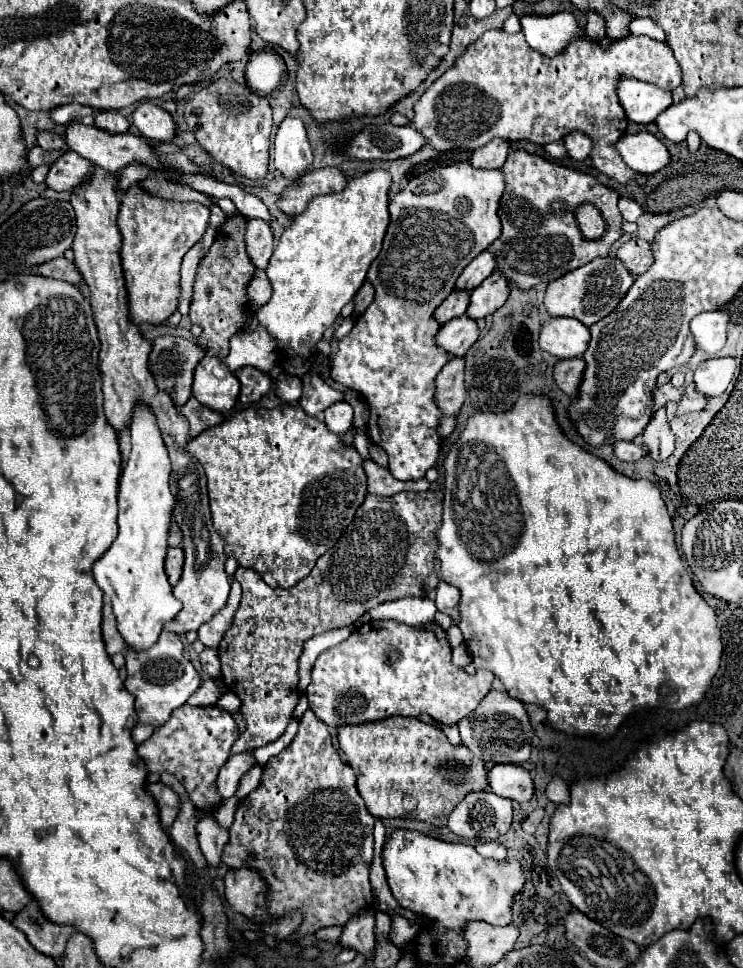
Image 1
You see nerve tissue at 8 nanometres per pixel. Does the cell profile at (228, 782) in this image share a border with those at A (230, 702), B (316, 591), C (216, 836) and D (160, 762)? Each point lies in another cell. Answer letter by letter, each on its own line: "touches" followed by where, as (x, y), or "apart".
A: apart
B: touches (240, 751)
C: apart
D: touches (217, 776)

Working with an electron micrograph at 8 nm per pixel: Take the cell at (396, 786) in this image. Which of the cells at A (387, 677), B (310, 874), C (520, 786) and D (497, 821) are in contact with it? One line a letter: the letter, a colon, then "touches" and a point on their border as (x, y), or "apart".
A: touches (375, 721)
B: touches (356, 786)
C: touches (487, 780)
D: touches (461, 801)

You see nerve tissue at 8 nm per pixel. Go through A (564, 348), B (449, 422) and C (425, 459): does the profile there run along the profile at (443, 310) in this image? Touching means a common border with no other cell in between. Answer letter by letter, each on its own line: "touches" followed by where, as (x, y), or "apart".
A: apart
B: apart
C: touches (437, 308)

